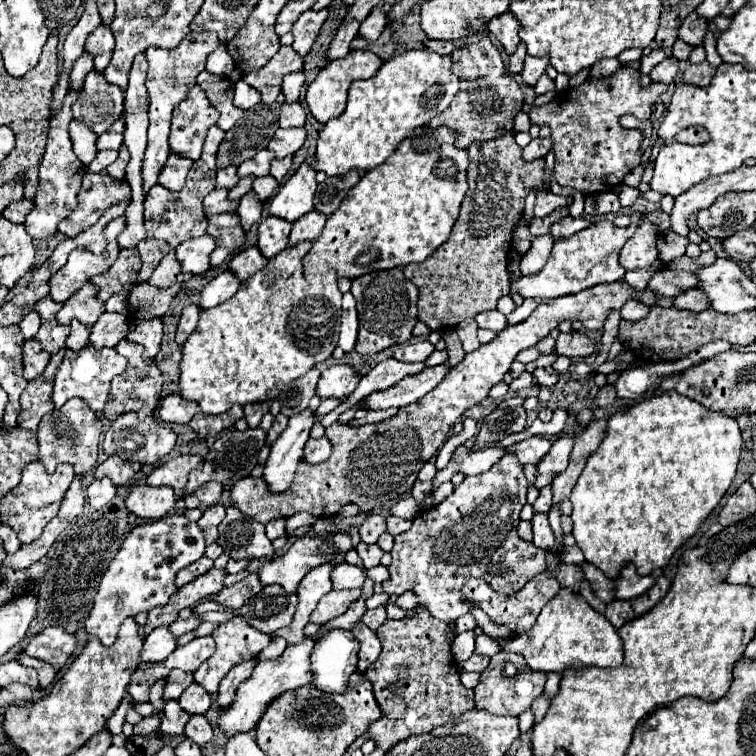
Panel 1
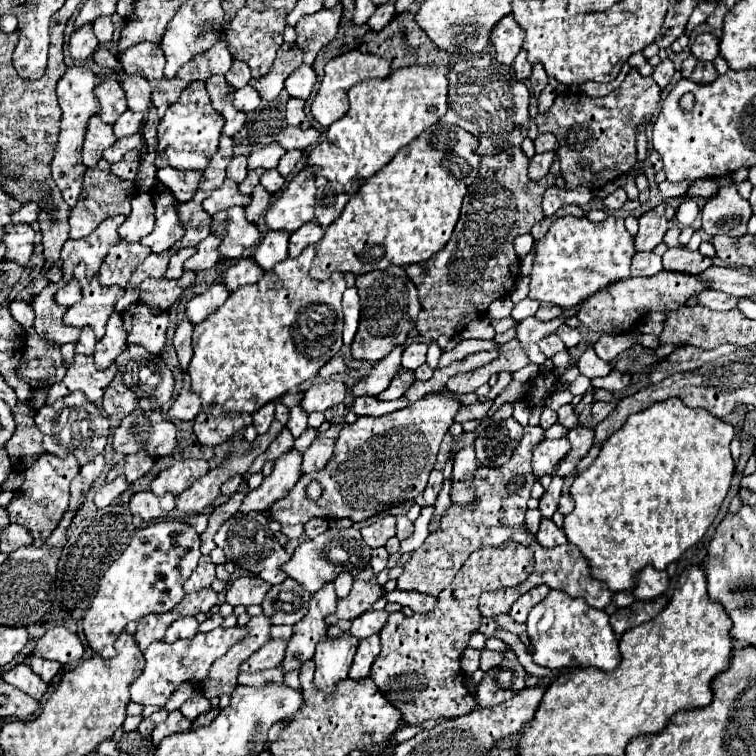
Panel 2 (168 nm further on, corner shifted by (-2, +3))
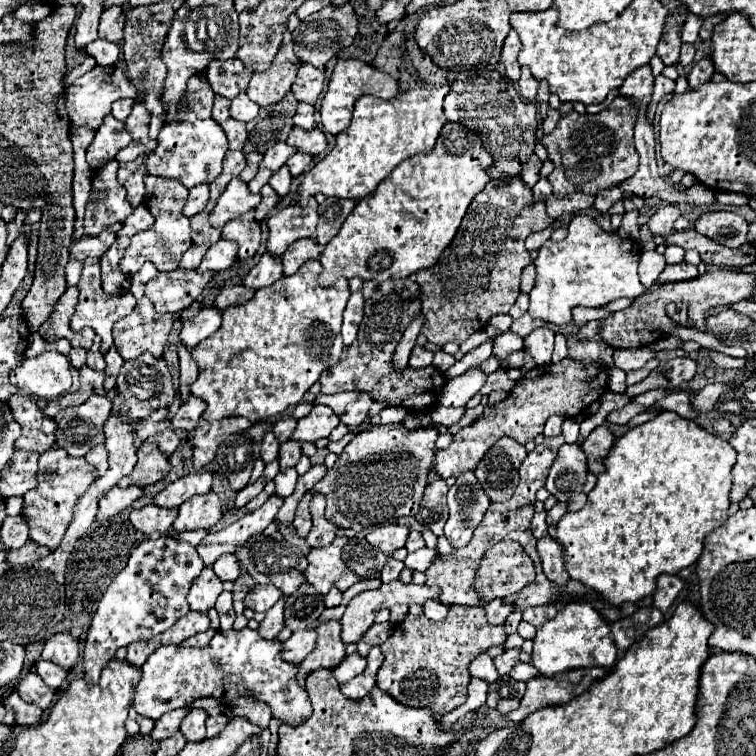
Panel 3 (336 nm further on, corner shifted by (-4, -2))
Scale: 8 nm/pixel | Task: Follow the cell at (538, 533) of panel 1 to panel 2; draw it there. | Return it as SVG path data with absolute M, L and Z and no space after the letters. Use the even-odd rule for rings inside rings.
M547 518L541 520L541 528L535 534L535 538L543 548L555 548L555 546L567 542L567 538L563 538L563 530L557 528L553 520L547 520Z

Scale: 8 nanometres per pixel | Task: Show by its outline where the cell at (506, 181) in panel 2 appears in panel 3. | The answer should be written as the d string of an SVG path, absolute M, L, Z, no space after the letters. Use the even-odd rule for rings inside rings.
M519 175L511 177L509 181L493 179L489 185L485 185L485 189L477 193L475 199L471 201L455 239L443 251L433 269L429 267L415 273L415 281L419 283L421 289L421 303L425 315L421 333L427 337L427 341L435 345L445 345L449 341L461 345L471 333L483 329L491 315L507 313L519 297L521 271L525 265L531 263L529 251L525 249L525 239L529 233L543 231L551 223L553 219L549 219L549 215L545 213L545 203L535 201L529 185Z

